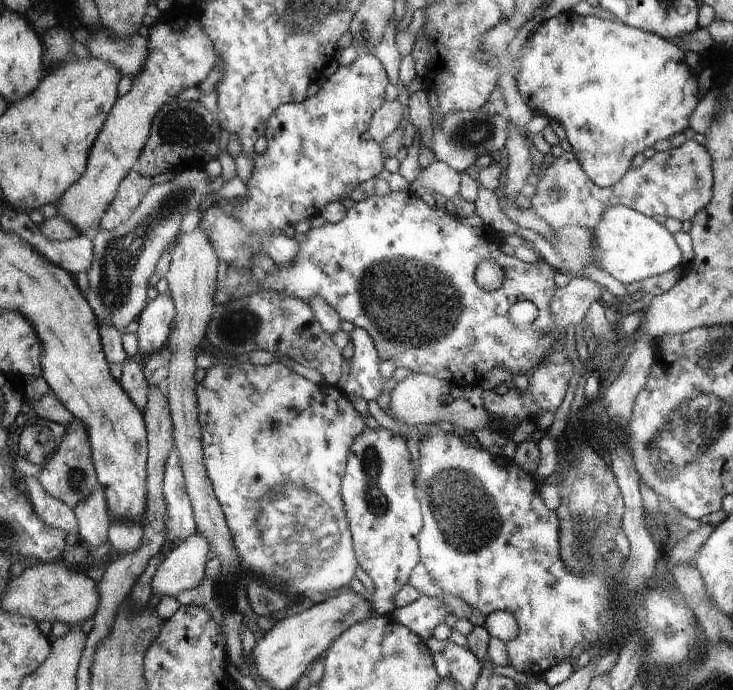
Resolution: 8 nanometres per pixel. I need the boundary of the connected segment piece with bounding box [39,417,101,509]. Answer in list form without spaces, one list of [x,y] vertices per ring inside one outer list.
[[[75,417],[72,428],[69,428],[66,433],[64,442],[55,451],[55,454],[49,458],[48,463],[39,474],[39,479],[42,481],[44,488],[73,509],[86,502],[101,484],[89,434],[90,432],[85,428],[85,422]]]

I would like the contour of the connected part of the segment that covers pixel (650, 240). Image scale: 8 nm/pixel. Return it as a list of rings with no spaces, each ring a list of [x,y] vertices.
[[[624,205],[608,208],[590,232],[594,265],[626,286],[670,272],[682,262],[676,241],[662,224],[658,224],[653,217],[648,218],[645,214]]]

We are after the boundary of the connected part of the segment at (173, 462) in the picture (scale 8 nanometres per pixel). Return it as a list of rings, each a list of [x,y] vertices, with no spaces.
[[[177,448],[172,451],[167,464],[165,495],[169,506],[169,539],[174,546],[180,546],[180,542],[184,543],[199,532],[199,524],[189,493],[183,460]]]

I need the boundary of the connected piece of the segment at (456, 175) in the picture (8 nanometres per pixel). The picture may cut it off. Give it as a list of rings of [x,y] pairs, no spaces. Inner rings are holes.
[[[435,160],[421,169],[412,189],[418,194],[424,191],[436,192],[452,201],[461,189],[461,173],[445,162]]]

